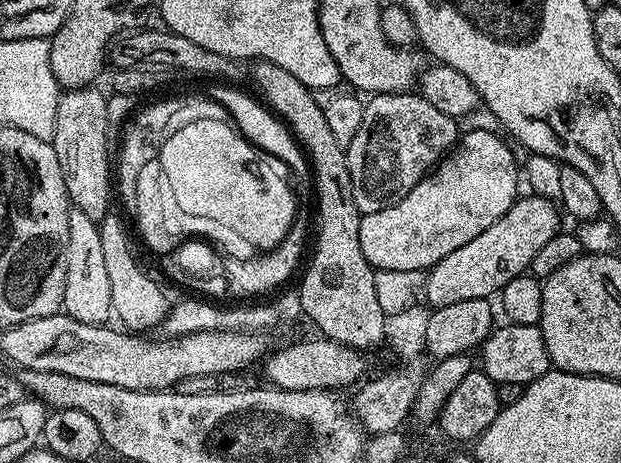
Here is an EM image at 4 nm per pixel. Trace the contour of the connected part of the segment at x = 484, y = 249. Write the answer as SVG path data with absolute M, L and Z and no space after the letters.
M531 192L527 196L528 198L526 196L516 198L509 212L501 216L501 220L493 220L493 224L489 224L489 228L481 232L481 236L473 236L469 244L461 244L457 252L449 252L445 260L441 260L436 266L426 271L423 294L425 301L427 300L429 304L428 307L458 304L461 300L490 299L491 294L498 295L502 292L505 284L509 284L509 280L513 280L518 274L528 273L533 256L537 256L537 252L541 252L541 248L545 248L545 244L549 244L549 240L553 240L553 236L560 233L559 214L561 216L561 210L554 201L542 198L540 195Z

